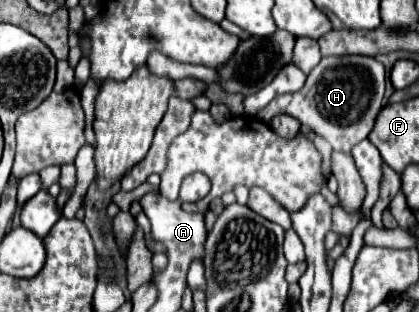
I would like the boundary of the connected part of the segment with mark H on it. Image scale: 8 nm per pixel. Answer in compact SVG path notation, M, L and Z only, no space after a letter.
M326 56L308 74L302 90L276 96L258 112L262 122L270 122L276 114L290 114L302 124L324 136L334 150L350 152L354 144L364 140L382 108L386 72L384 66L370 56Z

